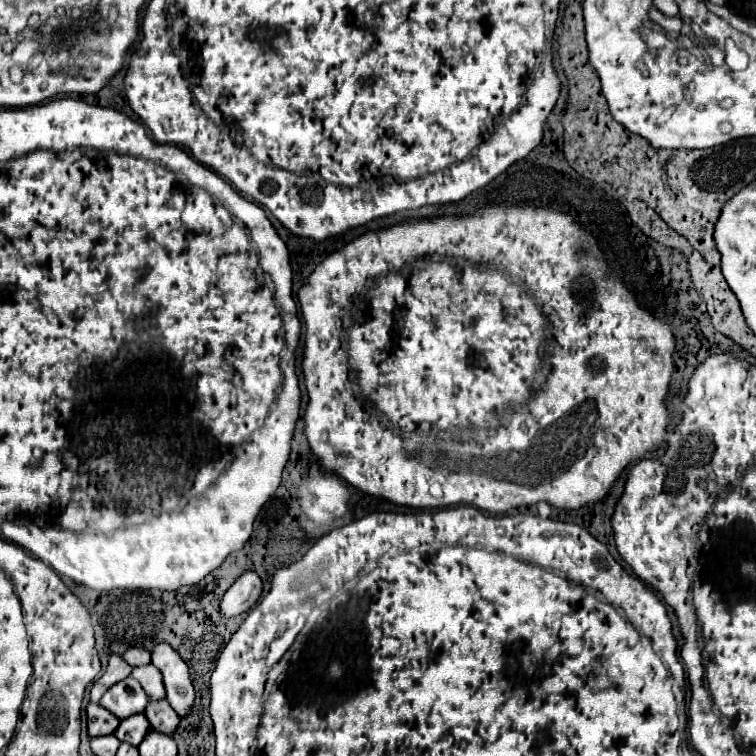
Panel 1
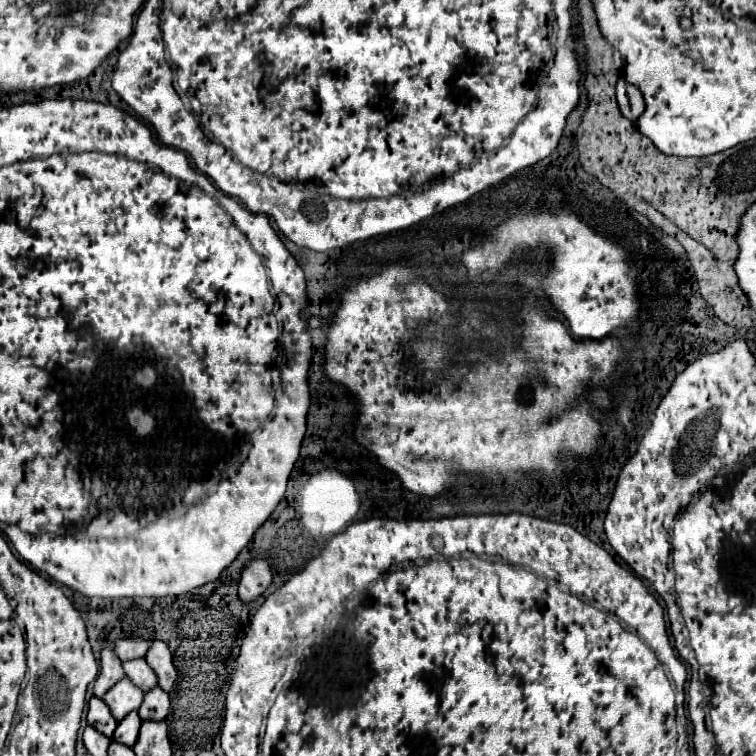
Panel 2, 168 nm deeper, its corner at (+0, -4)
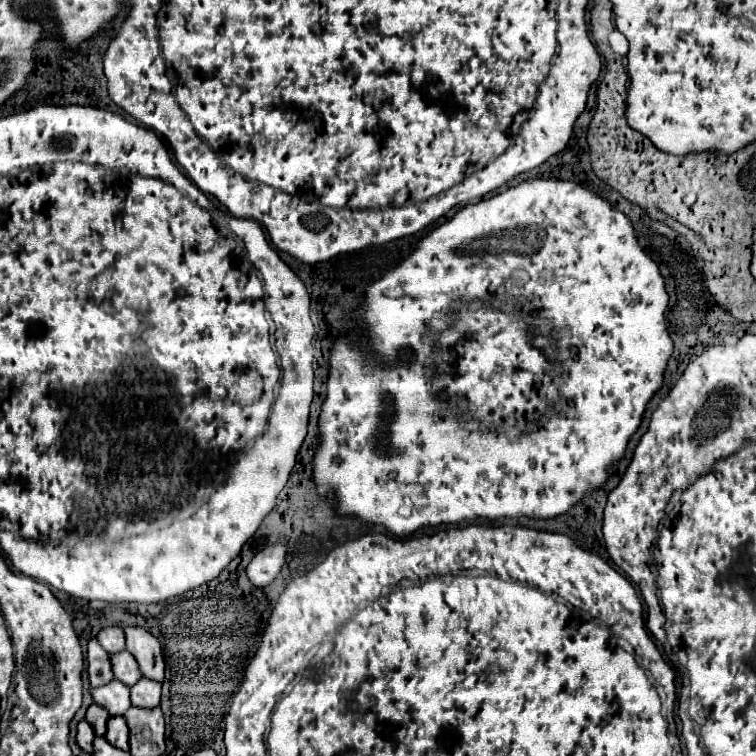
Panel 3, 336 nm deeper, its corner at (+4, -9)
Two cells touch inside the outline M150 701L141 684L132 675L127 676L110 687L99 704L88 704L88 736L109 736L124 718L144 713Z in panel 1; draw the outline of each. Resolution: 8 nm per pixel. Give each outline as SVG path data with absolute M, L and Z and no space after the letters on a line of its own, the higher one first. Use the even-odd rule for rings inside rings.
M129 675L110 687L99 704L119 720L124 720L134 714L144 713L150 701L141 684Z
M89 703L86 712L88 714L87 732L90 739L97 738L97 736L109 736L120 725L121 720L100 704Z

